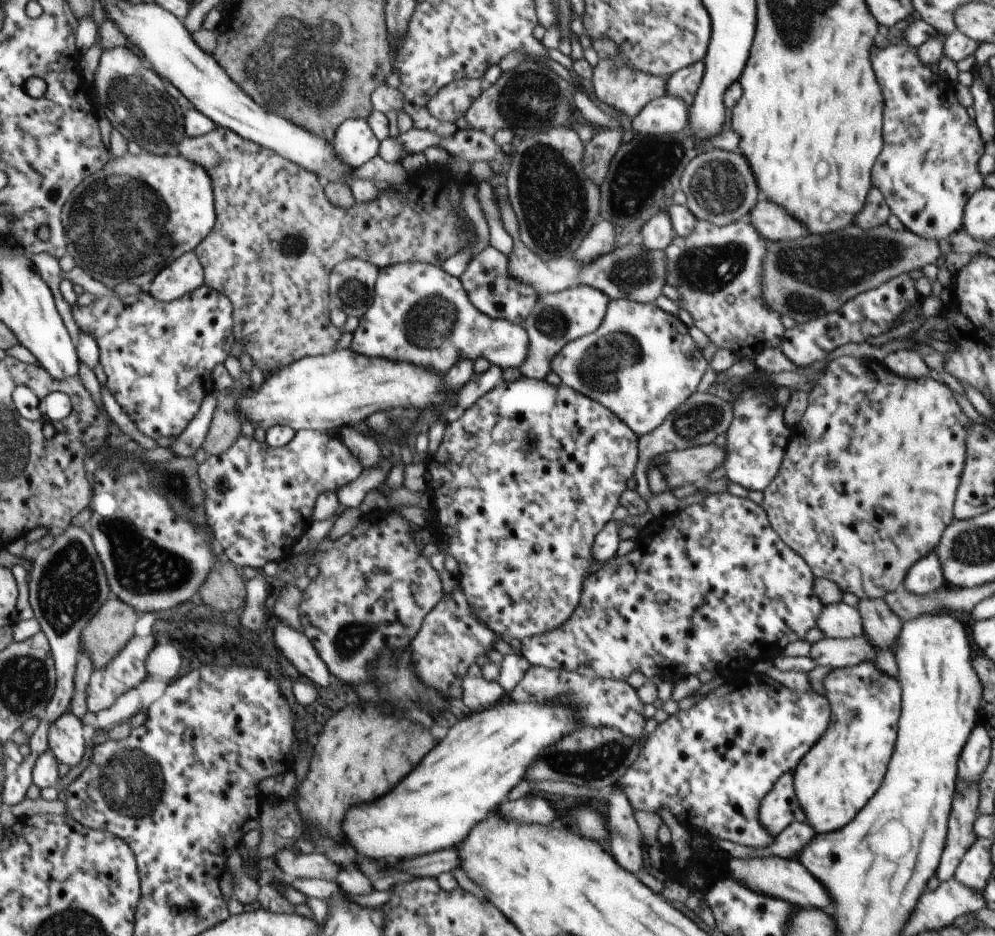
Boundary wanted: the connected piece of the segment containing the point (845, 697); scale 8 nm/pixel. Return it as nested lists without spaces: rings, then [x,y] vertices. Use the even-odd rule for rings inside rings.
[[[876,662],[834,669],[823,685],[831,704],[827,731],[792,772],[799,807],[818,836],[844,828],[880,788],[894,752],[902,702],[900,684],[879,671]]]

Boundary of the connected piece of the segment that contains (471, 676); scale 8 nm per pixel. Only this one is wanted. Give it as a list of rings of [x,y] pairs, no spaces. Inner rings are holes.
[[[474,663],[470,668],[467,675],[463,678],[462,683],[463,688],[463,698],[461,706],[467,709],[469,712],[479,713],[485,711],[486,709],[492,708],[497,705],[500,701],[505,699],[506,692],[500,686],[500,683],[496,680],[488,681],[482,675],[482,669],[479,665]]]

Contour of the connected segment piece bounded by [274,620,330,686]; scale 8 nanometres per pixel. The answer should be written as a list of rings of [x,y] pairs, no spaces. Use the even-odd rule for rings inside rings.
[[[279,620],[274,630],[274,642],[284,658],[298,668],[302,676],[310,678],[318,686],[328,686],[330,672],[304,631]]]

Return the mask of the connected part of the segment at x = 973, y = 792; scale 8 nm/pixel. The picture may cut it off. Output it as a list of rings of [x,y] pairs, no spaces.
[[[957,779],[955,782],[956,798],[951,804],[951,813],[947,822],[945,847],[937,868],[940,881],[950,880],[965,855],[965,852],[976,842],[977,836],[973,829],[974,821],[979,812],[979,782],[967,783]]]

